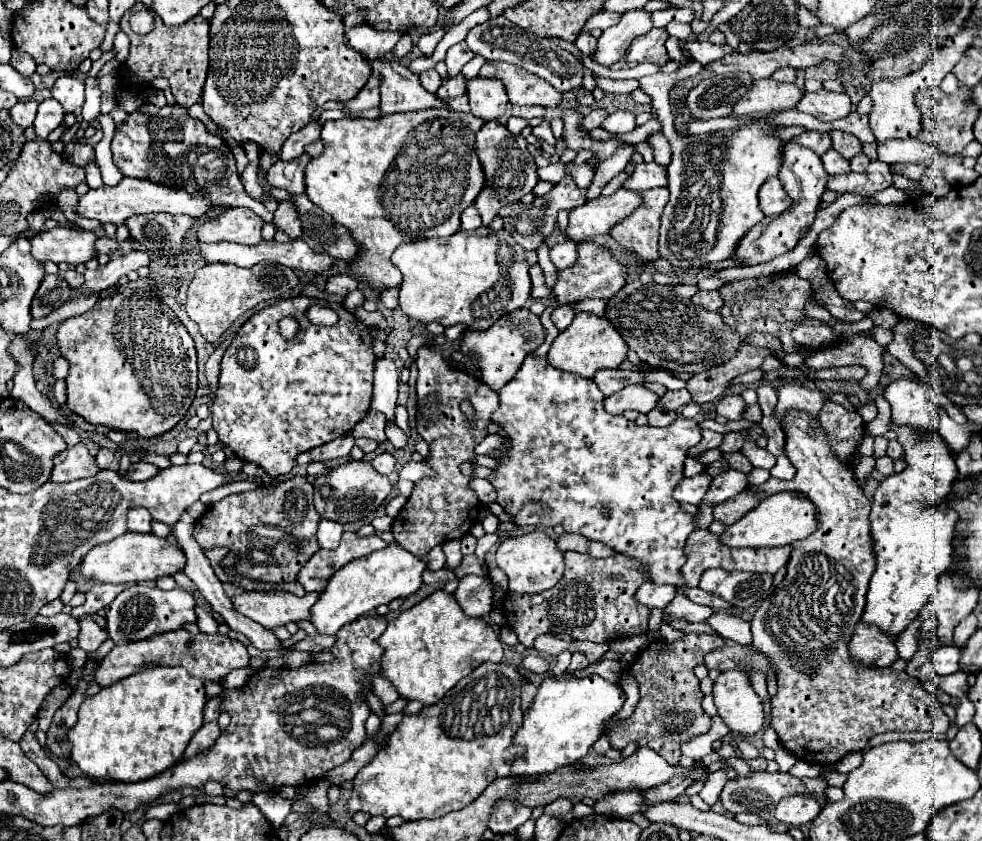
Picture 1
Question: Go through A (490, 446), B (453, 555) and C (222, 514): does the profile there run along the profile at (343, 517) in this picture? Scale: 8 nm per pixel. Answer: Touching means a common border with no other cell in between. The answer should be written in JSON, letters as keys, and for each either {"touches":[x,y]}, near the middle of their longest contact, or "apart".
{"A":"apart","B":"apart","C":{"touches":[313,503]}}

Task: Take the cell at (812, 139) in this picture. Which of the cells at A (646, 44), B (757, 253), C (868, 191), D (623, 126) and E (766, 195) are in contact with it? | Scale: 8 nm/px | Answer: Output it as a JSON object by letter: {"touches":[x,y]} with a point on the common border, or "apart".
{"A":"apart","B":{"touches":[806,147]},"C":"apart","D":"apart","E":"apart"}

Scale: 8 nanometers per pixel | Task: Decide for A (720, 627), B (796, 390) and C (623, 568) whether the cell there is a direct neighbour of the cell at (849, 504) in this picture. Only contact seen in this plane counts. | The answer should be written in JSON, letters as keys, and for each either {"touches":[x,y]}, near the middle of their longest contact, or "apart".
{"A":{"touches":[751,633]},"B":{"touches":[797,409]},"C":"apart"}

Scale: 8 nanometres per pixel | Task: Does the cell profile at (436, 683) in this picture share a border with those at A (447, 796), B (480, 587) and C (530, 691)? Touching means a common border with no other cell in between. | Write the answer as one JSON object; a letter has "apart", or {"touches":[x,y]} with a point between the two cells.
{"A":{"touches":[462,679]},"B":{"touches":[463,609]},"C":"apart"}

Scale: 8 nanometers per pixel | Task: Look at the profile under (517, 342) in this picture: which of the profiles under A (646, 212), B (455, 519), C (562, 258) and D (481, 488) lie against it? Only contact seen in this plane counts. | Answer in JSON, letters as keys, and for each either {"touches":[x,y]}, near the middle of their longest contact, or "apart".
{"A":"apart","B":{"touches":[487,384]},"C":"apart","D":"apart"}

